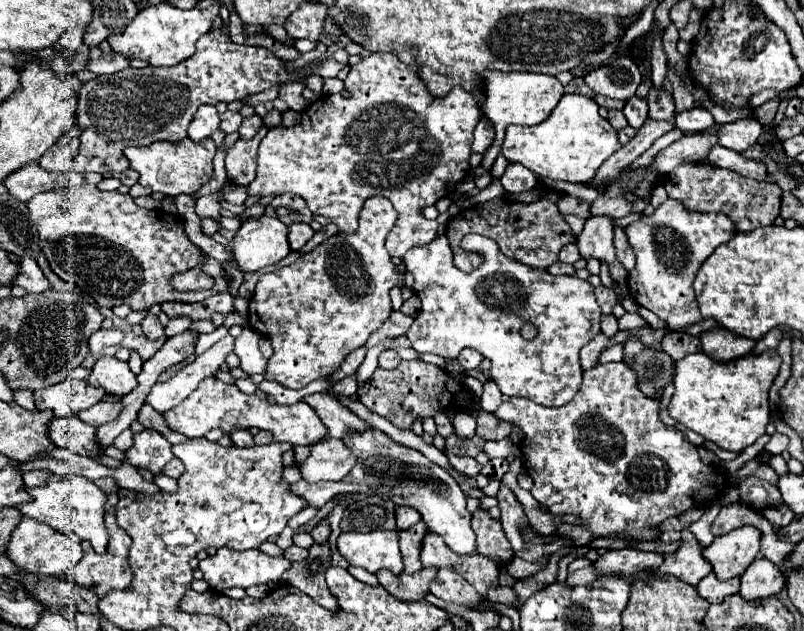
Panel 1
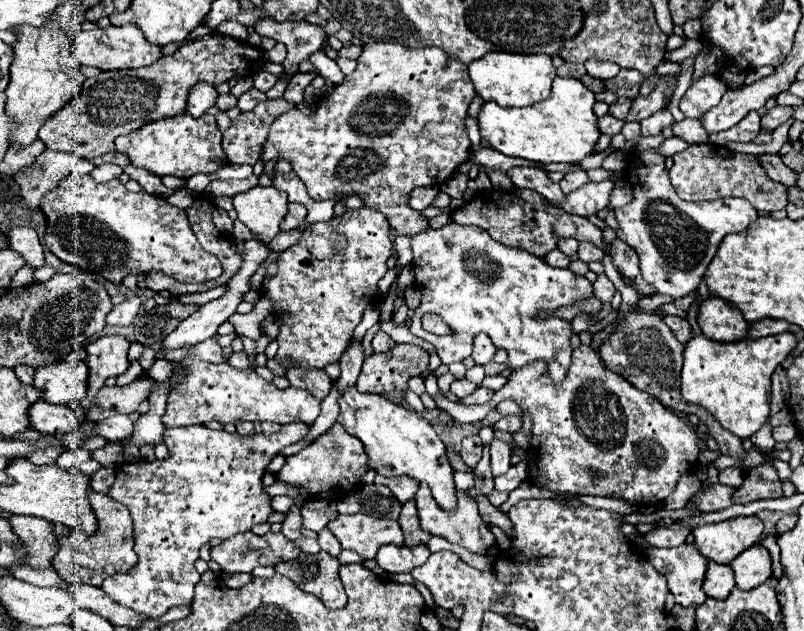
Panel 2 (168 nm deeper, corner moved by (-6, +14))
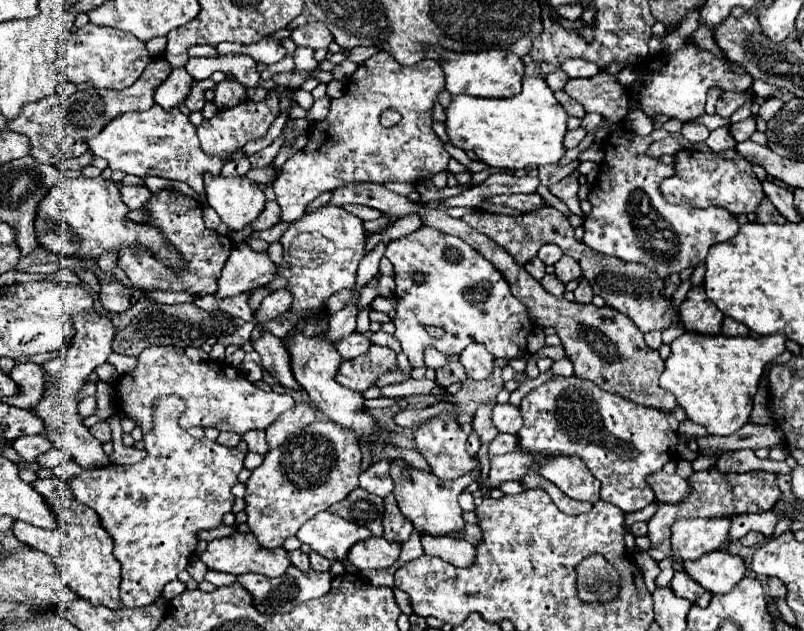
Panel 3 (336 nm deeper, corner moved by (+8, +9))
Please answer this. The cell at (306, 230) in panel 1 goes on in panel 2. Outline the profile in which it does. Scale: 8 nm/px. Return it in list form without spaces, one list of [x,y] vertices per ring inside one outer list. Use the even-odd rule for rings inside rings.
[[[289,204],[289,212],[287,216],[283,218],[283,224],[281,224],[281,230],[295,230],[307,216],[307,208],[303,204]]]

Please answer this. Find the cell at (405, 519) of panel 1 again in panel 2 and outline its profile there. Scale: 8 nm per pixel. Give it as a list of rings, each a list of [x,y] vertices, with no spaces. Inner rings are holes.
[[[377,476],[375,478],[377,484],[385,484],[393,494],[395,498],[403,504],[407,500],[411,500],[419,488],[419,482],[417,480],[411,480],[409,476],[397,476],[397,478],[383,478],[383,476]]]

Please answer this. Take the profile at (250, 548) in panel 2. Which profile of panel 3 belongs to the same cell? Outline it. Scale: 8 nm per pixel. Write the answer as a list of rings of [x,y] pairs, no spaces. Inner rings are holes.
[[[239,531],[231,537],[211,541],[207,545],[207,549],[201,553],[201,561],[213,571],[235,573],[235,575],[253,571],[253,573],[261,573],[265,577],[279,577],[291,565],[285,549],[265,549],[263,545],[259,545],[259,541],[253,533],[239,533]]]

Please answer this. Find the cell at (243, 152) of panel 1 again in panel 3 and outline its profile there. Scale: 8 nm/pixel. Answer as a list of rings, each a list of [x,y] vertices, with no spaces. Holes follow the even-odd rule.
[[[269,91],[265,101],[259,101],[259,103],[243,101],[241,105],[235,105],[233,109],[219,111],[213,119],[207,119],[197,127],[201,149],[209,157],[219,157],[223,161],[231,161],[235,151],[243,149],[249,141],[265,137],[267,129],[271,127],[271,123],[275,121],[277,115],[279,115],[279,95],[275,91]]]

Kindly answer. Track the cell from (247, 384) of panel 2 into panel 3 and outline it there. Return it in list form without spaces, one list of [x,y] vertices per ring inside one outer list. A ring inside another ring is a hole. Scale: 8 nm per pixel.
[[[147,347],[139,355],[135,371],[131,375],[119,377],[113,387],[121,411],[125,417],[137,419],[143,433],[149,433],[153,429],[155,401],[161,395],[175,395],[183,399],[185,411],[179,417],[179,425],[183,429],[215,427],[219,431],[233,431],[239,435],[251,429],[267,429],[283,411],[295,407],[291,393],[279,395],[275,391],[263,391],[255,383],[241,377],[235,367],[217,361],[193,363],[181,349],[175,347]]]

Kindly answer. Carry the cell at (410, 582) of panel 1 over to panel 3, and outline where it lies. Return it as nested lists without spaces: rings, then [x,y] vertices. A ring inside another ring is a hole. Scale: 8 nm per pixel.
[[[371,537],[367,541],[361,541],[353,545],[349,553],[349,561],[359,569],[389,569],[397,563],[401,553],[399,543],[391,543],[383,537]]]

